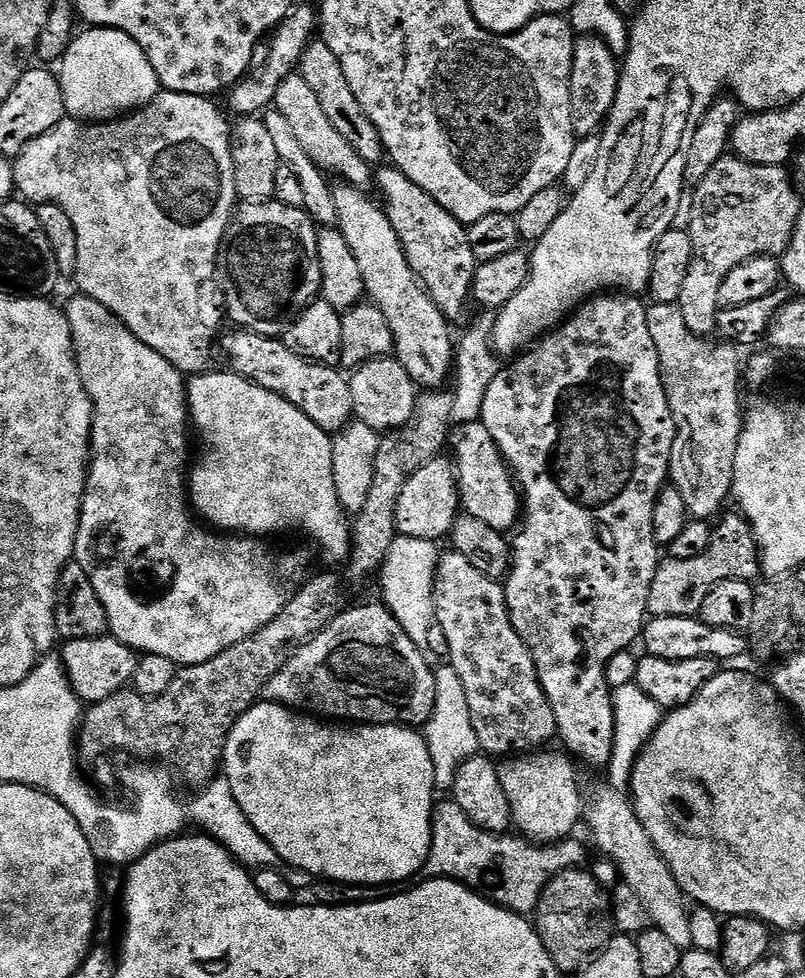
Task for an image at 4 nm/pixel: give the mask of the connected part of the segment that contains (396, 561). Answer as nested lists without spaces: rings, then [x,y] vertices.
[[[397,535],[388,552],[388,558],[382,565],[384,572],[383,603],[388,605],[392,616],[403,628],[407,628],[413,638],[427,637],[434,626],[436,615],[433,589],[437,581],[438,565],[442,555],[437,541],[420,541],[418,538]]]

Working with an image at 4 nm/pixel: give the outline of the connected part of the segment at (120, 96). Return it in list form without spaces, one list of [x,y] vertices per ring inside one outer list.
[[[89,27],[75,37],[59,61],[58,79],[64,95],[64,110],[71,119],[81,122],[107,122],[121,119],[149,104],[158,95],[156,72],[145,58],[143,50],[117,28]]]

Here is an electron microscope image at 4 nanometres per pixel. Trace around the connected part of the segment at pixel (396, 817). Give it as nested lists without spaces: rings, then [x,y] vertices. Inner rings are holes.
[[[257,702],[244,713],[244,724],[235,724],[224,741],[222,753],[222,776],[229,780],[230,794],[241,801],[242,814],[256,820],[254,830],[270,842],[281,861],[285,860],[292,868],[301,868],[312,876],[325,876],[328,880],[337,880],[340,884],[400,884],[408,880],[429,858],[432,848],[433,814],[428,811],[428,780],[436,780],[434,772],[428,772],[428,752],[425,737],[419,731],[408,726],[400,726],[397,732],[364,732],[364,736],[344,736],[344,726],[327,728],[319,719],[307,720],[304,716],[295,716],[291,707],[283,703],[264,704]]]

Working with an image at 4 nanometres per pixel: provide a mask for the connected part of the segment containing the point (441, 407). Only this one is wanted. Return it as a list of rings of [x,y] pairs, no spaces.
[[[428,390],[417,397],[416,412],[410,425],[385,435],[376,455],[376,476],[379,485],[400,486],[435,459],[448,440],[450,424],[456,410],[455,402],[442,390]]]

